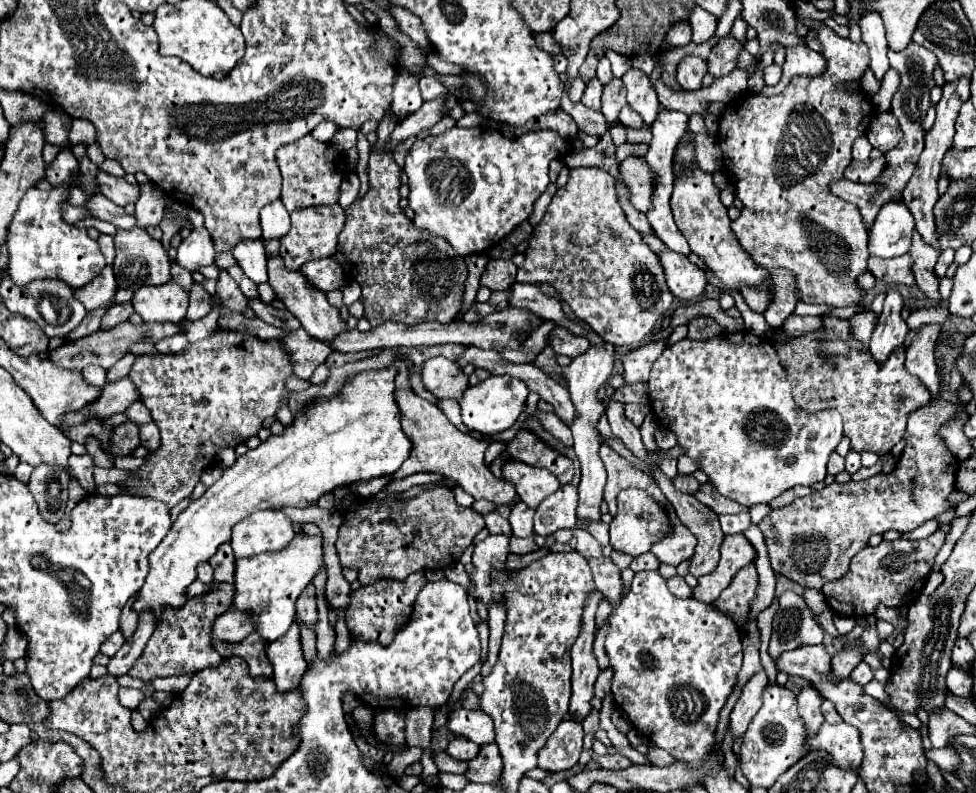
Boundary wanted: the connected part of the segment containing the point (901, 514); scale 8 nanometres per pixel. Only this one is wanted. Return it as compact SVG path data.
M932 399L924 409L918 409L908 417L904 435L908 445L892 473L880 473L860 483L832 483L782 509L772 509L758 525L766 537L772 571L804 589L820 591L824 583L836 581L848 573L850 559L868 545L872 535L890 529L906 533L928 519L954 509L946 497L956 491L956 463L960 461L948 451L938 431L942 425L954 421L960 411L960 405L946 399Z

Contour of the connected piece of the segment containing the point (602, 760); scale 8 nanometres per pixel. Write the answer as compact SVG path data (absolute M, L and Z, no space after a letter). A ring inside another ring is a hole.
M616 753L616 755L604 755L604 757L594 755L594 757L598 759L598 763L600 763L602 769L626 769L626 767L632 765L630 759L624 757L624 755L620 755L620 753Z

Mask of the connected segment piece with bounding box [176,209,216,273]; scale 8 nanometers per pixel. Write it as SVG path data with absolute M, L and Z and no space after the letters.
M190 209L190 223L192 223L192 231L186 239L182 239L176 261L184 269L194 273L204 265L212 265L216 251L214 251L212 237L204 227L204 219L194 209Z

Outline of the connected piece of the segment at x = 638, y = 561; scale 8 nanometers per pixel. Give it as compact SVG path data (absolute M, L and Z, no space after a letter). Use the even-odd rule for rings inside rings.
M644 553L644 555L636 557L632 561L632 565L630 565L630 569L634 573L640 573L640 571L658 571L658 567L660 567L660 561L652 553Z

